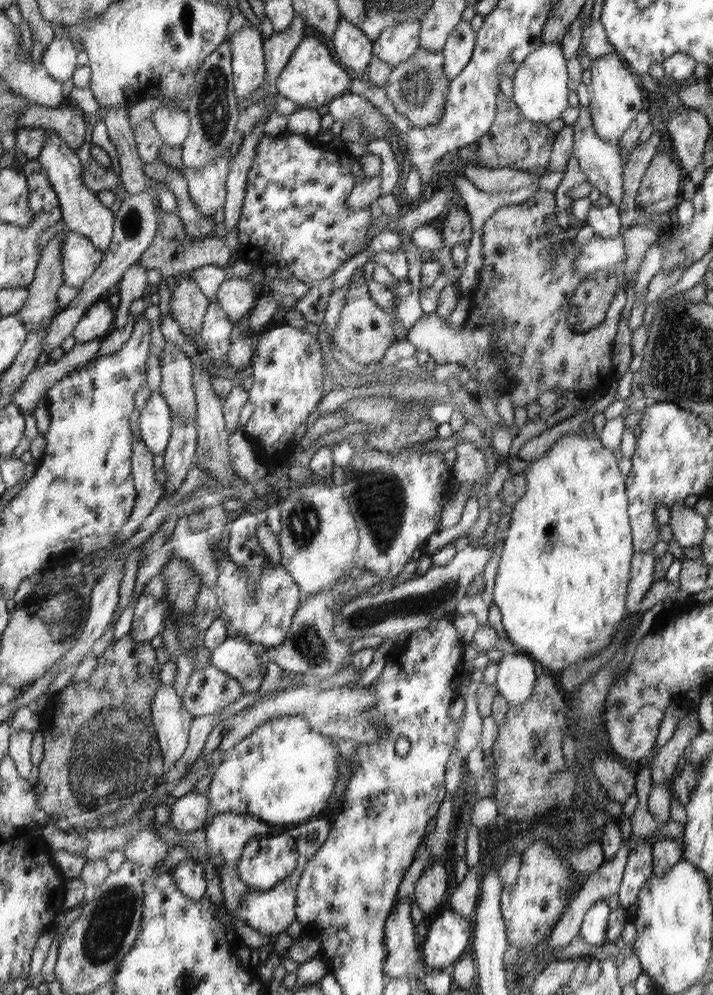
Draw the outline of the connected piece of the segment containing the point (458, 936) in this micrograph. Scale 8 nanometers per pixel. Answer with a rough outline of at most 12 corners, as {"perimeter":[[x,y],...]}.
{"perimeter":[[439,911],[422,946],[425,969],[450,968],[473,938],[472,922]]}

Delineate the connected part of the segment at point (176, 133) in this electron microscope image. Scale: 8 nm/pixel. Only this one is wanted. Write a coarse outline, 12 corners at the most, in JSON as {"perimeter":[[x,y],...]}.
{"perimeter":[[164,105],[151,121],[162,142],[182,147],[190,134],[190,116]]}

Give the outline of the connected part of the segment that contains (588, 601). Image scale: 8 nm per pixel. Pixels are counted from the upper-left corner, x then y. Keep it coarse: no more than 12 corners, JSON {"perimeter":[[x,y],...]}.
{"perimeter":[[560,436],[523,472],[492,596],[563,672],[606,650],[632,561],[618,458]]}

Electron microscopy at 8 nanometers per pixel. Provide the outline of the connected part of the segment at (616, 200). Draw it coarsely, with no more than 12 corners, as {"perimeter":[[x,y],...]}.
{"perimeter":[[578,105],[572,156],[592,188],[620,207],[622,158]]}

